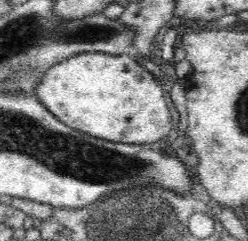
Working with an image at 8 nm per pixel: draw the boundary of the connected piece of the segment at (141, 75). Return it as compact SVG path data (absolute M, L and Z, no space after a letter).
M99 52L75 54L46 70L38 80L36 95L39 101L53 113L57 119L79 132L93 137L123 144L154 144L170 139L171 110L165 100L164 85L159 79L139 65L133 53L107 55Z

